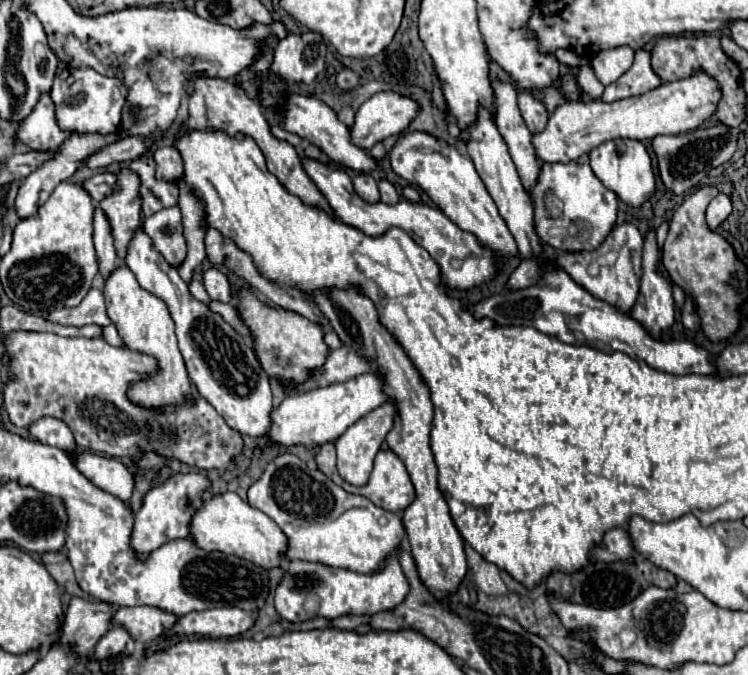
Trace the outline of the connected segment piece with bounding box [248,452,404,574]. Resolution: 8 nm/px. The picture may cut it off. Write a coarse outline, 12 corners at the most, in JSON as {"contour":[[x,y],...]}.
{"contour":[[276,456],[248,504],[284,560],[376,572],[402,520],[298,456]]}

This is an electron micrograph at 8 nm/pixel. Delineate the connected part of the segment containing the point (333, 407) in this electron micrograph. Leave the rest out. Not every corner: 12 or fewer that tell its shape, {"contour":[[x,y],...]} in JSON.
{"contour":[[380,376],[288,394],[270,438],[322,446],[382,406]]}

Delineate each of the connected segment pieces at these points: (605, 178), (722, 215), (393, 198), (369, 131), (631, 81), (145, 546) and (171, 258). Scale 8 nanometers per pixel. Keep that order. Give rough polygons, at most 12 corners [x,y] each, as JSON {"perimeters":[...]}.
{"perimeters":[[[640,140],[590,152],[598,180],[640,208],[654,192],[652,160]],[[718,194],[706,210],[706,222],[716,230],[732,212],[726,194]],[[378,180],[380,200],[396,204],[398,192],[388,180]],[[378,92],[358,108],[350,138],[370,150],[404,132],[414,100]],[[638,50],[632,68],[606,86],[600,100],[616,102],[658,88],[650,52]],[[174,474],[134,516],[140,560],[186,538],[210,480]],[[178,206],[142,222],[154,248],[178,268],[186,258]]]}

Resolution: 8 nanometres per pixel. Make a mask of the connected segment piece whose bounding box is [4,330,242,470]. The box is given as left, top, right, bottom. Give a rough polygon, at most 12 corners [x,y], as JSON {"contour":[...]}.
{"contour":[[4,334],[10,422],[76,446],[228,470],[242,450],[204,398],[146,410],[156,370],[102,338]]}

